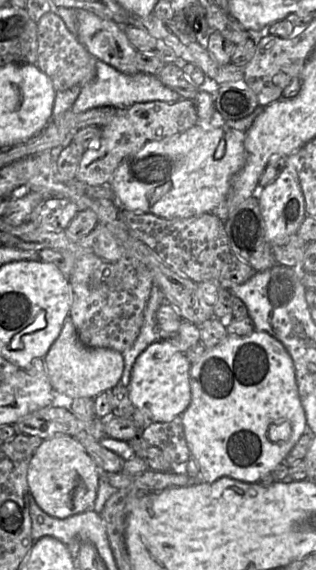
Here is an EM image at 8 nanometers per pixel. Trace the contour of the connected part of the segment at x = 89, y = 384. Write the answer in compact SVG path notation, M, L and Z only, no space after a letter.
M69 318L65 321L57 340L44 356L43 362L54 393L59 399L65 400L80 397L94 399L100 393L110 391L117 384L121 384L124 370L122 353L108 348L85 346Z

